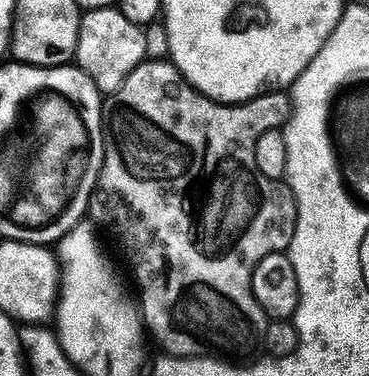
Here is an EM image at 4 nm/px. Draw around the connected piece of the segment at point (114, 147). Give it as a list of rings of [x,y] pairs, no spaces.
[[[145,60],[138,64],[138,68],[134,68],[134,72],[130,72],[130,76],[126,76],[126,80],[122,80],[122,84],[115,92],[107,95],[102,102],[102,117],[104,119],[104,159],[100,165],[98,172],[98,180],[96,187],[92,189],[92,195],[88,201],[87,217],[91,219],[97,227],[109,230],[110,233],[116,234],[116,238],[120,241],[122,249],[128,253],[128,262],[132,265],[132,270],[136,273],[136,282],[140,285],[140,294],[138,290],[138,305],[140,313],[143,317],[144,324],[149,335],[156,337],[156,342],[161,346],[165,355],[174,358],[219,358],[221,360],[252,360],[257,357],[256,353],[264,350],[264,337],[266,336],[266,324],[270,320],[265,314],[264,309],[258,304],[258,300],[254,300],[254,288],[252,287],[252,277],[254,276],[254,268],[258,268],[258,260],[266,260],[266,256],[271,254],[283,254],[288,249],[288,245],[292,242],[294,236],[294,228],[296,227],[296,201],[292,195],[292,190],[279,178],[267,178],[262,176],[262,172],[258,172],[258,164],[254,160],[254,144],[258,144],[258,136],[262,136],[262,132],[267,130],[279,130],[288,120],[288,111],[290,109],[290,98],[284,92],[265,92],[256,98],[251,98],[248,102],[238,102],[229,104],[227,102],[216,102],[213,98],[207,98],[202,92],[198,92],[184,77],[180,74],[180,69],[172,65],[171,61],[151,61]]]

